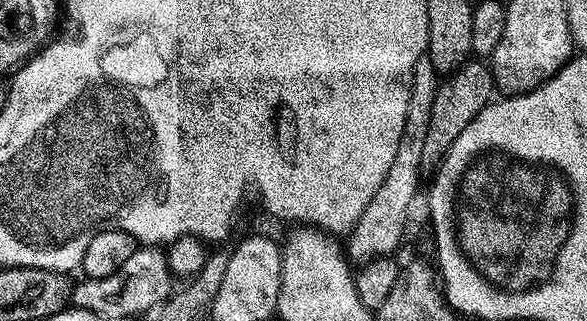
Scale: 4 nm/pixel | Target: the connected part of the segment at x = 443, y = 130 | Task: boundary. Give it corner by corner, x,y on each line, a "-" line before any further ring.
469,60
447,75
436,87
434,108
430,112
430,132
426,132
425,159
432,164
439,163
450,144
462,136
462,128
466,128
466,124
470,124
470,120
474,120
474,116
478,116
493,98
492,72
483,61

